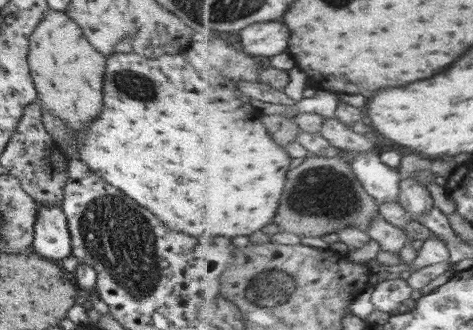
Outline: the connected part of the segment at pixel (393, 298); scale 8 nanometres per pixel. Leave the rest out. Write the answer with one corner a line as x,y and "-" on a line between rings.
402,278
386,280
375,287
372,301
375,307
387,313
397,313
398,307
409,299
413,293
413,287

